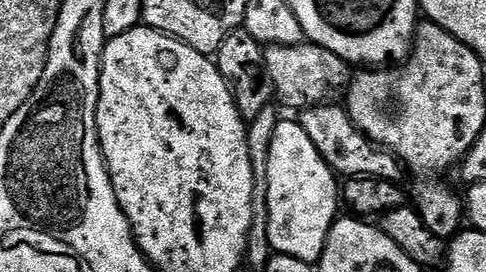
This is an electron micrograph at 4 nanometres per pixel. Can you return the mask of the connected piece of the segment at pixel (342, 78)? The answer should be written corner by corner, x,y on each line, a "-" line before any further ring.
304,43
301,45
268,45
264,48
265,67
269,71
271,85
275,88
275,97
287,109
302,111
312,109
314,105
324,104
328,98
344,92
349,84
349,66
333,51
319,45

